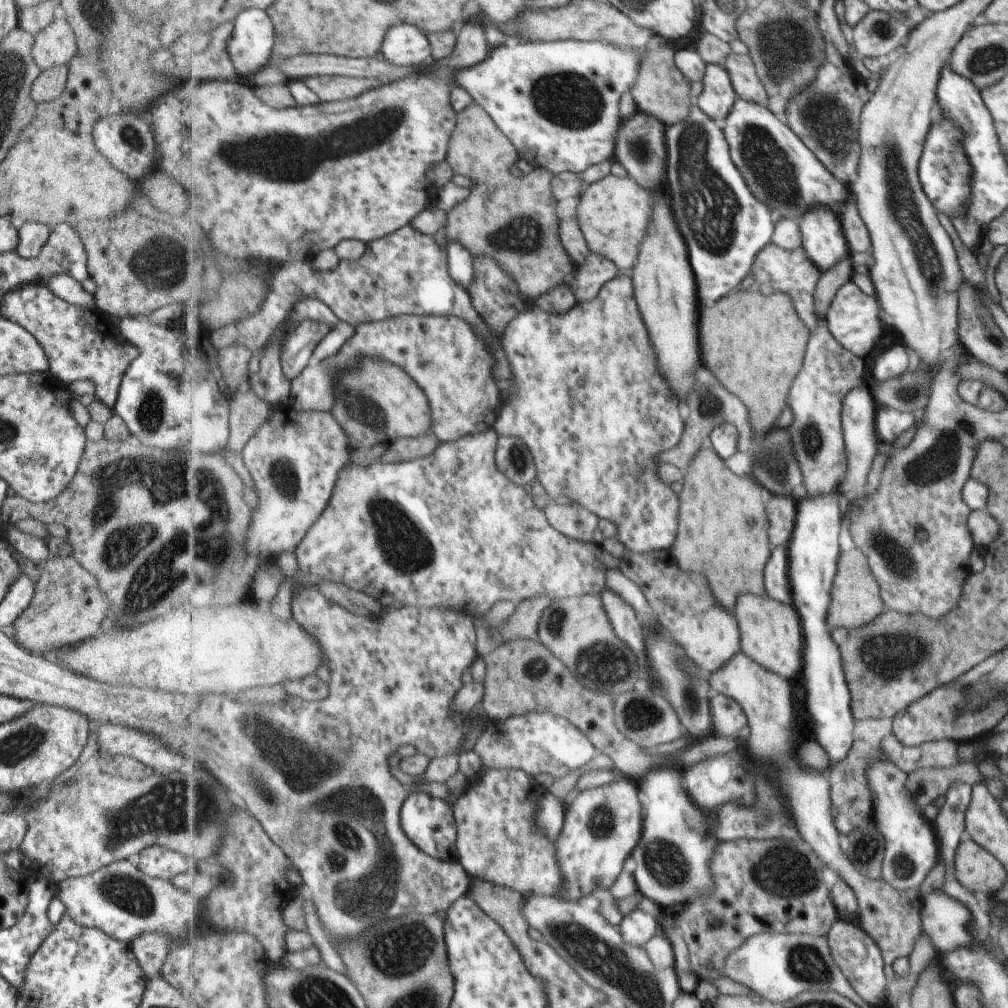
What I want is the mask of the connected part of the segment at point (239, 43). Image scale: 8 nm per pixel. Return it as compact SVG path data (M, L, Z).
M245 9L235 20L228 51L237 74L249 77L269 65L276 43L276 26L261 9Z

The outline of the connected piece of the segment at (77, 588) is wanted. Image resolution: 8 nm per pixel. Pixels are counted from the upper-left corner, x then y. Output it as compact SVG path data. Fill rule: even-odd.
M49 556L39 566L39 579L29 606L13 621L12 640L31 654L56 654L58 648L84 641L100 631L110 604L99 590L95 577L73 557Z

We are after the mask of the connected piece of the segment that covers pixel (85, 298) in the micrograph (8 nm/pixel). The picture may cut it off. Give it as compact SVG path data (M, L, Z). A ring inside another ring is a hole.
M52 276L49 280L41 281L47 288L55 293L67 304L75 305L82 309L99 310L95 304L93 294L85 291L81 283L68 276Z

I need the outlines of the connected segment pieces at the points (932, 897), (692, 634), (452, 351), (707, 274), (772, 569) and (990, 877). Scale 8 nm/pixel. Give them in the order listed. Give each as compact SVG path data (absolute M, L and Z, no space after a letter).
M939 888L929 891L924 899L923 932L939 953L961 947L969 949L972 946L972 936L967 928L970 922L969 909L957 899L945 895Z
M626 548L620 569L644 590L659 622L672 634L689 660L707 676L743 652L742 630L737 616L713 598L707 578L685 572L671 550L636 553Z
M401 315L382 321L371 321L360 324L354 337L351 337L341 350L331 358L323 362L310 362L303 372L292 380L290 398L299 411L328 412L331 404L335 402L333 396L333 382L335 374L341 370L352 371L358 368L358 360L367 355L383 360L397 362L405 372L409 372L415 380L419 380L419 386L427 392L429 404L431 404L432 430L443 443L456 441L460 438L479 434L484 430L496 426L503 400L500 398L500 388L494 377L493 360L496 355L489 350L489 346L483 344L483 340L475 336L473 328L468 322L455 315Z
M694 102L690 113L679 122L666 129L666 178L669 180L673 196L673 210L679 226L683 228L683 236L687 236L687 246L691 248L691 266L697 274L699 284L699 300L705 306L713 306L715 302L729 298L731 292L743 282L747 274L751 274L755 257L774 238L776 214L770 206L755 192L751 192L746 178L734 163L729 144L722 125L709 116Z
M776 546L767 562L767 572L764 574L766 592L771 597L793 604L792 586L790 583L790 558L787 547Z
M970 838L954 852L953 875L964 889L986 895L999 891L1006 879L1003 864Z

